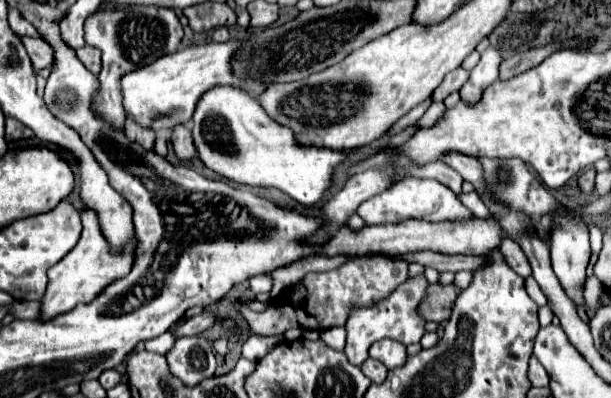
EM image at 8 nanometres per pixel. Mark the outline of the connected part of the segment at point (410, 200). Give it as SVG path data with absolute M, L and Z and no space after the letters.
M408 177L400 181L400 185L392 185L390 189L378 193L376 197L370 197L364 201L356 213L368 223L368 225L382 225L382 223L396 223L396 221L406 221L406 219L422 219L422 221L468 221L474 215L470 209L462 205L458 195L454 195L446 185L442 185L436 179L418 179L418 177Z

